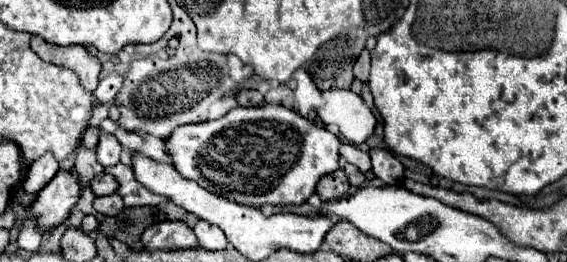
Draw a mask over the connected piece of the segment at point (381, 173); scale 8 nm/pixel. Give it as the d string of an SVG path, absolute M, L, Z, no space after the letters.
M371 147L369 155L373 161L373 173L379 179L383 179L387 185L403 183L405 167L395 155L391 155L387 149L381 149L381 147Z

